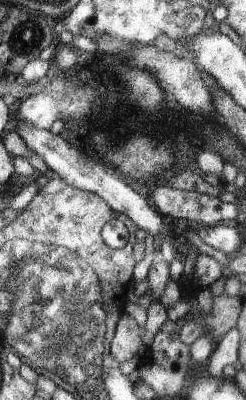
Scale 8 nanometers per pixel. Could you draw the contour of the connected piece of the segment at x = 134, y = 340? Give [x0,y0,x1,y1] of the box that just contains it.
[108,313,143,362]

